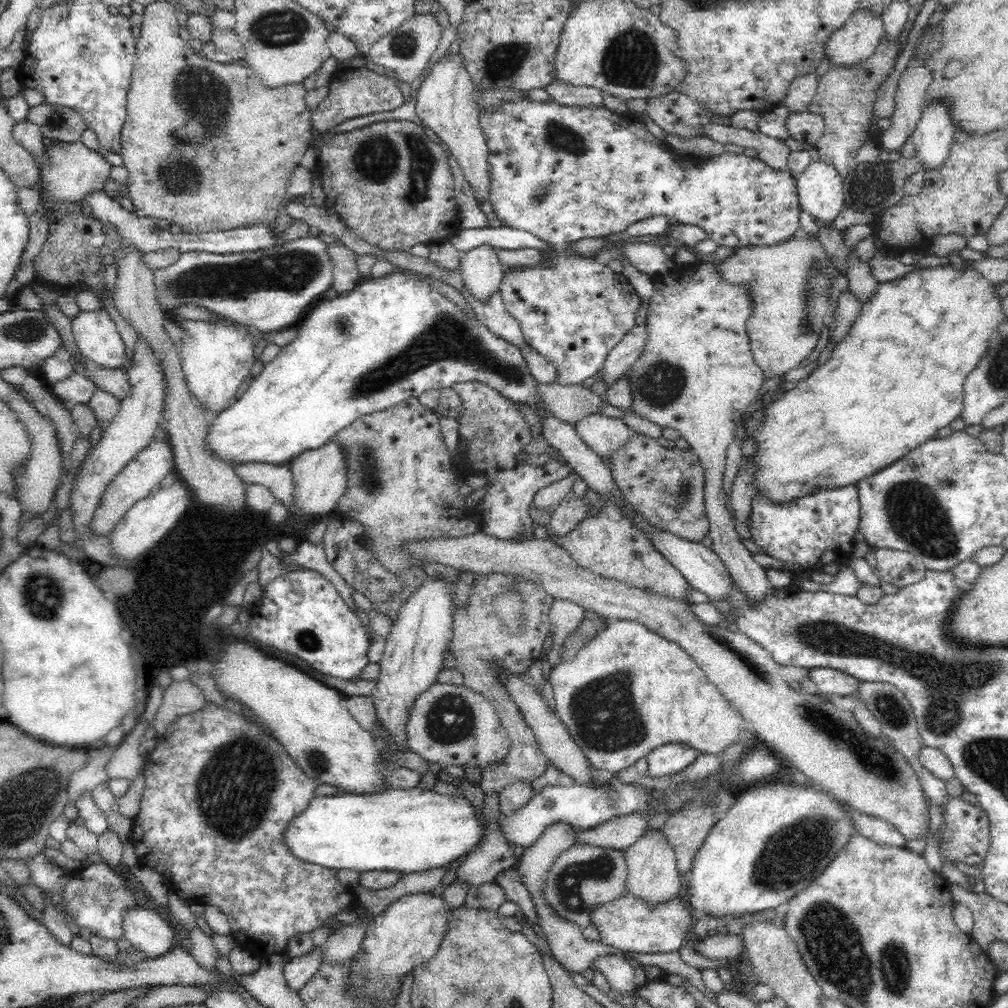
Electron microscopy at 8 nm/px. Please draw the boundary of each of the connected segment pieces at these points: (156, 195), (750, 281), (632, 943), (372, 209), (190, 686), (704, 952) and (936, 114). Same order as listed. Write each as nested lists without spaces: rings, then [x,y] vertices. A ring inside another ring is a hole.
[[[170,1],[154,2],[145,5],[145,9],[140,38],[135,40],[136,60],[131,74],[131,88],[127,96],[127,117],[121,130],[121,155],[123,166],[126,167],[129,174],[126,181],[127,197],[132,200],[133,204],[133,210],[130,213],[134,213],[138,217],[164,219],[170,222],[176,230],[195,234],[240,229],[266,221],[273,222],[278,216],[280,204],[284,204],[289,198],[287,184],[292,170],[300,165],[300,160],[309,147],[310,140],[316,137],[312,122],[310,122],[310,110],[305,102],[307,91],[304,84],[297,83],[282,86],[280,89],[270,89],[262,84],[262,80],[252,69],[250,69],[250,80],[248,80],[249,68],[246,68],[246,64],[236,66],[234,62],[222,64],[212,61],[198,54],[188,42],[180,38],[177,14]],[[240,68],[244,68],[244,72],[246,72],[246,74],[242,74],[242,82],[240,82],[240,74],[238,74]],[[258,90],[260,90],[260,116],[256,120],[256,116],[254,118],[248,118],[248,116],[250,116],[250,92],[254,94],[254,106],[256,106]],[[238,102],[242,102],[242,104],[246,102],[246,106],[240,108]]]
[[[807,234],[798,238],[792,236],[776,246],[744,246],[734,248],[735,251],[728,257],[722,266],[724,281],[734,285],[746,285],[752,296],[752,316],[746,324],[748,339],[754,361],[763,370],[764,378],[782,376],[785,372],[795,369],[802,360],[806,360],[816,348],[816,343],[822,326],[828,325],[834,314],[829,297],[833,292],[834,281],[842,275],[828,258],[827,252],[817,238],[811,238]]]
[[[628,894],[600,903],[592,911],[590,921],[600,933],[601,942],[622,953],[670,954],[681,948],[688,932],[693,930],[690,911],[677,896],[652,909],[641,898]]]
[[[384,120],[384,122],[374,122],[370,126],[363,126],[350,131],[336,133],[332,137],[324,141],[324,145],[320,148],[320,155],[317,160],[317,175],[321,179],[321,185],[325,192],[326,208],[332,209],[342,223],[360,239],[372,244],[382,250],[392,250],[409,252],[415,244],[433,244],[449,240],[456,234],[459,234],[461,222],[459,217],[459,209],[455,199],[455,184],[451,166],[448,164],[447,156],[440,144],[427,134],[422,127],[408,120]]]
[[[190,680],[172,681],[163,690],[163,700],[153,721],[158,736],[166,734],[176,718],[198,712],[206,704],[204,692]]]
[[[720,930],[697,940],[694,949],[698,955],[708,959],[735,960],[742,952],[745,952],[745,945],[742,934],[735,935]]]
[[[934,102],[932,105],[925,106],[920,120],[911,134],[915,144],[915,156],[921,160],[925,169],[939,169],[942,166],[942,162],[946,160],[953,143],[954,129],[947,104]]]

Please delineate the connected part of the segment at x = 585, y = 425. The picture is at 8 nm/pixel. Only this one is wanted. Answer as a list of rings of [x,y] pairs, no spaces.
[[[602,412],[588,415],[574,425],[578,437],[600,457],[610,457],[616,448],[624,446],[638,432],[630,431],[620,418],[607,417]]]

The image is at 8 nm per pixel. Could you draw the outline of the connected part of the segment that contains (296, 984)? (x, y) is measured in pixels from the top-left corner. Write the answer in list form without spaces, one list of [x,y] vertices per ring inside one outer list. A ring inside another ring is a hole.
[[[316,947],[312,952],[290,959],[284,966],[284,979],[290,990],[298,991],[316,975],[321,968],[320,948]]]

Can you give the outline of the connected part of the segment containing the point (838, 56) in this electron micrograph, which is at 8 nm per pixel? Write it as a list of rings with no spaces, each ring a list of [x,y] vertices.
[[[858,10],[845,24],[834,31],[823,47],[825,58],[832,65],[852,66],[870,58],[885,36],[881,17]]]

